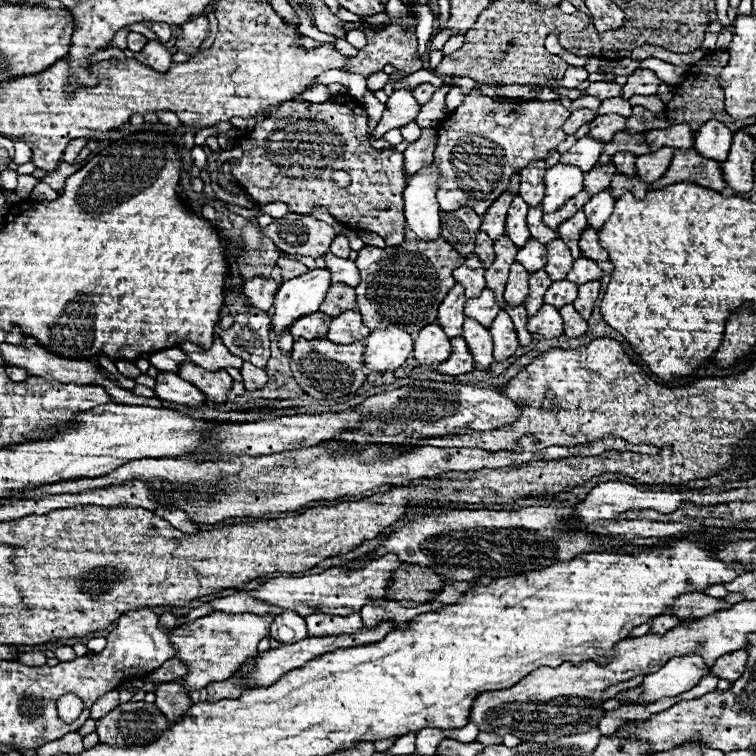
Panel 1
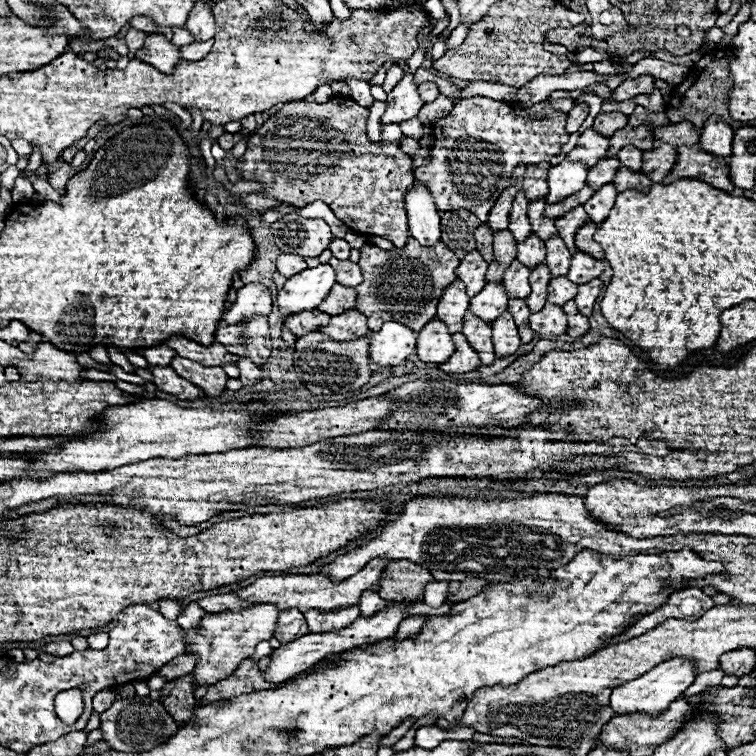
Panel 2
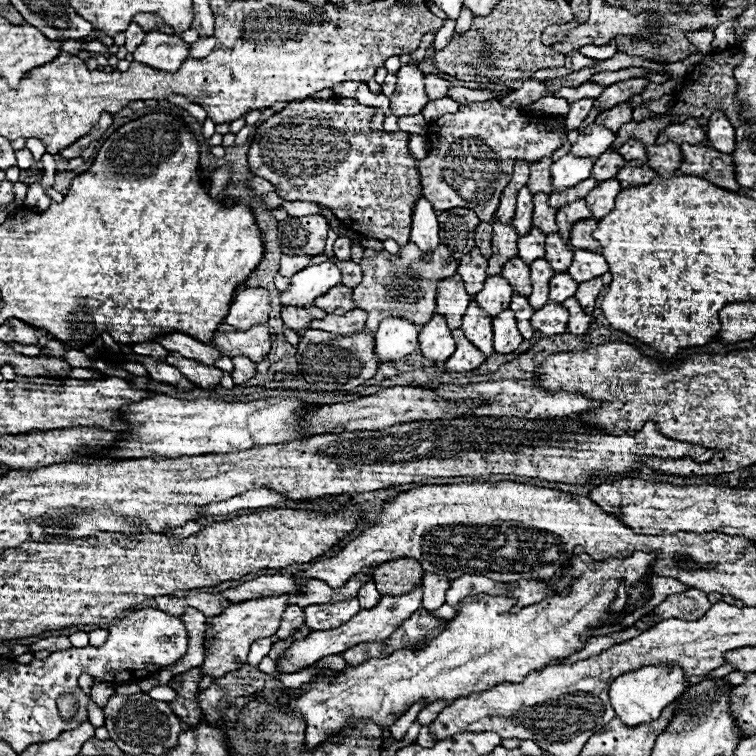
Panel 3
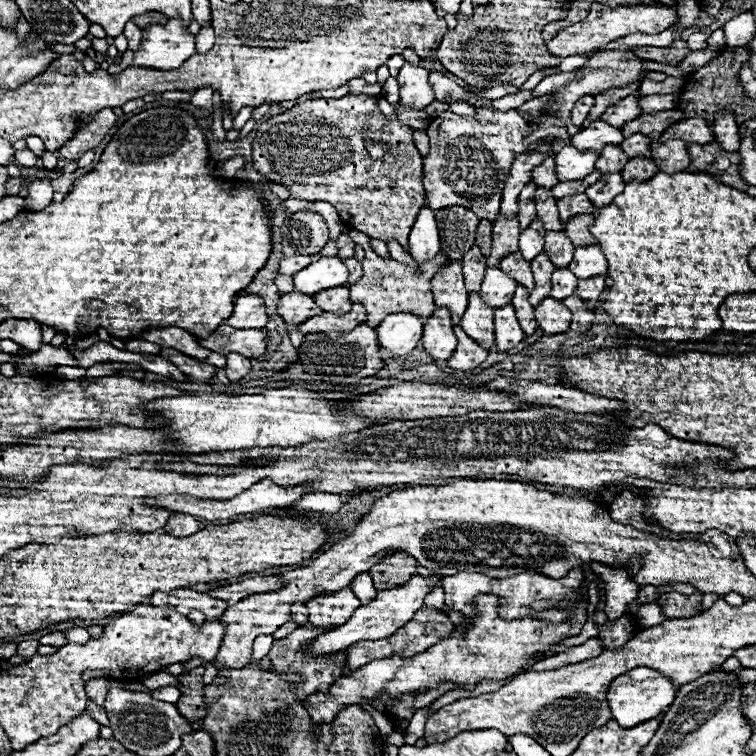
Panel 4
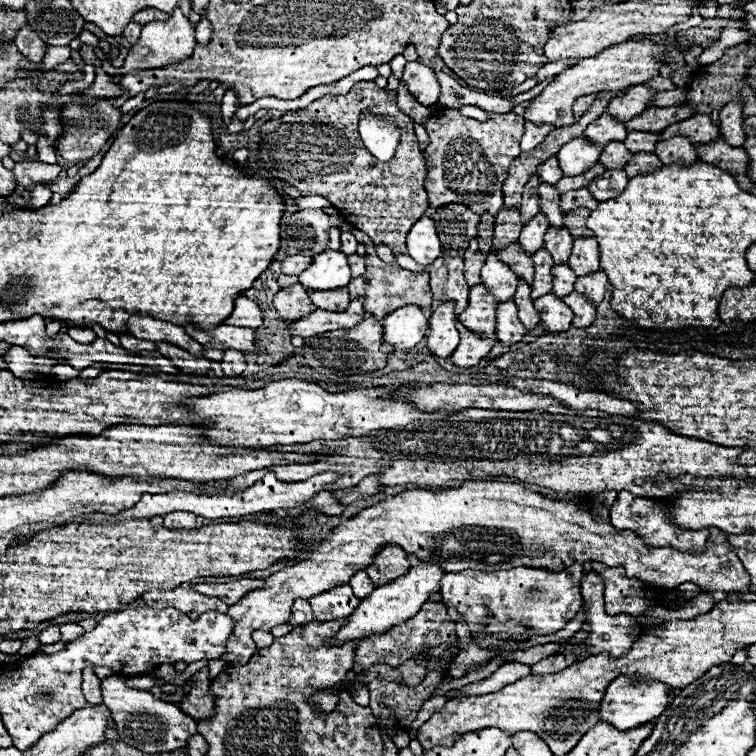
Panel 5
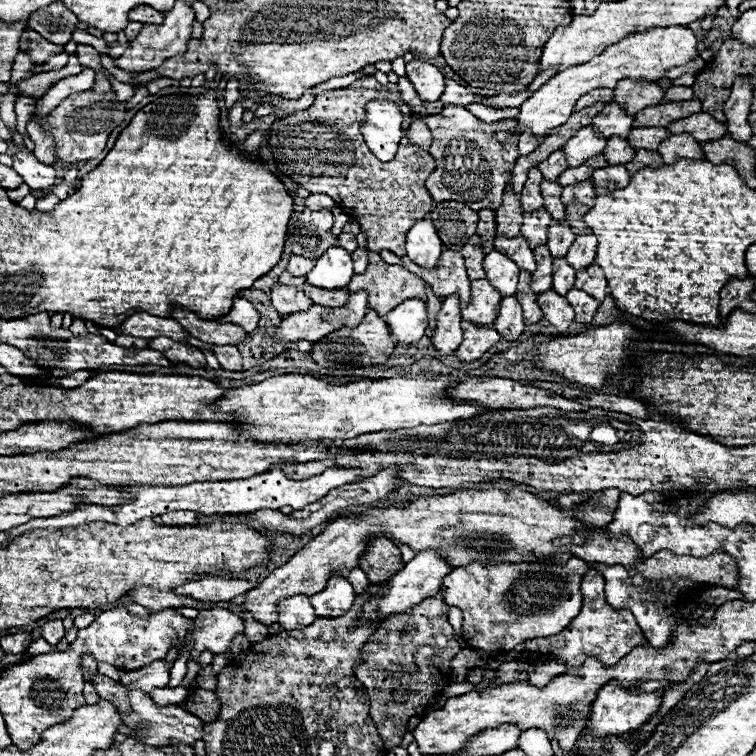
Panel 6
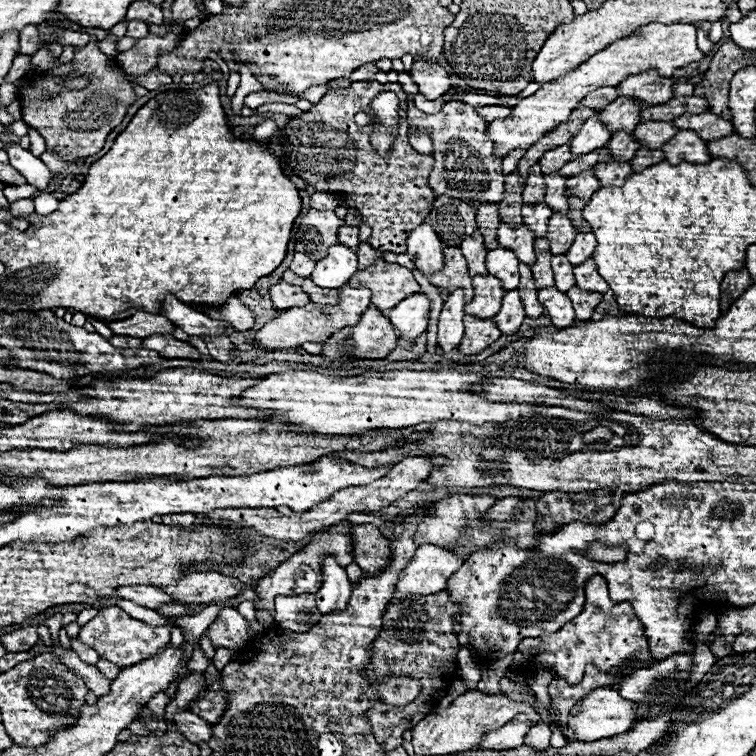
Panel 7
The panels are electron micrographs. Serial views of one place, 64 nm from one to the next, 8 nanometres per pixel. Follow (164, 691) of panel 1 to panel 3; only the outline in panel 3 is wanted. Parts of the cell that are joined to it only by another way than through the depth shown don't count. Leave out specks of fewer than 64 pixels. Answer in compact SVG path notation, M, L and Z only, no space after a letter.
M192 668L184 674L178 674L170 680L170 688L176 690L176 698L168 702L172 712L184 722L194 726L202 718L202 710L198 706L196 694L198 694L198 682L200 682L200 670Z

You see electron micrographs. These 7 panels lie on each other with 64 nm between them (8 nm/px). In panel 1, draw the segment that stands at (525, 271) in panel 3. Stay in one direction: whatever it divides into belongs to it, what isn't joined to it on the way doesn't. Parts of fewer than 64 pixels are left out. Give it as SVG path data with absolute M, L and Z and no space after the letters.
M512 264L508 284L506 284L506 292L504 292L504 300L508 306L518 306L526 300L528 278L530 278L530 274L526 274L520 264Z

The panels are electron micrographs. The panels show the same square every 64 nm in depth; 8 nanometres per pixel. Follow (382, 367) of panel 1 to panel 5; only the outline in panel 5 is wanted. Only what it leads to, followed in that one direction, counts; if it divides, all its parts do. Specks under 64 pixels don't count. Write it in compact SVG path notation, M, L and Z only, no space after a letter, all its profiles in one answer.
M418 306L398 308L382 320L384 344L390 344L394 350L408 352L424 336L428 328L428 316Z

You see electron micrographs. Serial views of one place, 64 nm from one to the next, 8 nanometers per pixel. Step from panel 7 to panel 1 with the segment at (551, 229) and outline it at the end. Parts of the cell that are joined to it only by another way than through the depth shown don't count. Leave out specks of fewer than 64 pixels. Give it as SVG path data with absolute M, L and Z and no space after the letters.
M554 240L548 244L548 262L544 270L552 280L564 280L570 272L572 262L574 258L570 256L570 250L562 240Z

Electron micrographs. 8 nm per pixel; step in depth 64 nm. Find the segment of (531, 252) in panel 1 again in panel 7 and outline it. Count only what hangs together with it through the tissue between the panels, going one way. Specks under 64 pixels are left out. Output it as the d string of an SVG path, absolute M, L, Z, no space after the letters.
M530 204L530 206L522 206L522 218L524 218L524 226L534 232L534 238L546 238L546 228L548 228L548 220L550 220L552 212L550 208L546 208L546 204Z

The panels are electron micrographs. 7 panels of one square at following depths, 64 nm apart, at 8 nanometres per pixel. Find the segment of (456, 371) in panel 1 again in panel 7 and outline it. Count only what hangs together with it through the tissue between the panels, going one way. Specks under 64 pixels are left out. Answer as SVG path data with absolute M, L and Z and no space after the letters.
M464 316L464 328L466 332L458 346L458 350L464 356L472 356L486 350L490 344L494 344L502 336L492 320L478 320L474 316Z

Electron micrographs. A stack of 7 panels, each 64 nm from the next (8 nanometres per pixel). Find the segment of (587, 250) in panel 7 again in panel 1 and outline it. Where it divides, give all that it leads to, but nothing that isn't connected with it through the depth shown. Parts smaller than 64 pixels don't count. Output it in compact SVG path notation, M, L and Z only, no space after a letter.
M578 258L578 260L574 260L574 266L572 266L566 280L580 286L580 284L586 284L590 280L600 280L602 276L604 276L604 272L598 268L596 262L592 262L588 258Z

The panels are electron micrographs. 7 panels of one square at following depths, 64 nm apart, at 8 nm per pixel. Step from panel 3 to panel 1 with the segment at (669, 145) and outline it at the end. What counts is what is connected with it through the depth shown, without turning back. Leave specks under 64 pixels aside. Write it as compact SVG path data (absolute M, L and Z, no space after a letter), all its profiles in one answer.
M660 148L658 152L638 156L636 158L636 176L646 182L658 180L658 176L662 176L662 172L666 172L666 168L670 166L672 154L674 154L672 148Z

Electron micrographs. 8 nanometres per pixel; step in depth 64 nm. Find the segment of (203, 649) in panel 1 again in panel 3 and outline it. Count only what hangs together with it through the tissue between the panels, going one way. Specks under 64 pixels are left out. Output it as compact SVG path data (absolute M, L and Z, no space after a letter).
M286 596L246 600L226 608L218 616L206 618L206 636L204 636L204 662L200 664L202 676L208 674L212 680L238 670L250 652L250 646L260 638L270 638L280 626L280 616L286 608Z

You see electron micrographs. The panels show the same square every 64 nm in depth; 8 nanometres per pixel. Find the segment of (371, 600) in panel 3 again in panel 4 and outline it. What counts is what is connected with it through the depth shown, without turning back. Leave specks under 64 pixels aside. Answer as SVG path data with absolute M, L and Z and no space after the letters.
M368 572L356 576L350 586L352 586L352 592L358 596L358 600L360 600L362 604L368 604L370 598L374 598L374 594L376 594L376 588L374 588L372 578L368 576Z

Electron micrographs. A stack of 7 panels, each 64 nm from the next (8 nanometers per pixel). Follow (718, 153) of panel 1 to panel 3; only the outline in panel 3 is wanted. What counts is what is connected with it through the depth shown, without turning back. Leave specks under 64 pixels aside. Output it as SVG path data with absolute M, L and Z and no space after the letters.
M714 112L708 120L706 146L716 148L718 152L726 152L726 154L732 154L734 150L734 128L720 112Z

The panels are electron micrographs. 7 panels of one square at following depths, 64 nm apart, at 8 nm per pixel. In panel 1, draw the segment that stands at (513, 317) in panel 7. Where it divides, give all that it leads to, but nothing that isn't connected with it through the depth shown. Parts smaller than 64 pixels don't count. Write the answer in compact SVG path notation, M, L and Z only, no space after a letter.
M506 310L498 312L498 316L494 318L494 322L490 326L490 334L492 334L492 342L494 342L494 360L496 362L502 362L516 352L516 348L518 348L516 330L514 330L514 324L512 324L510 316L506 314Z

